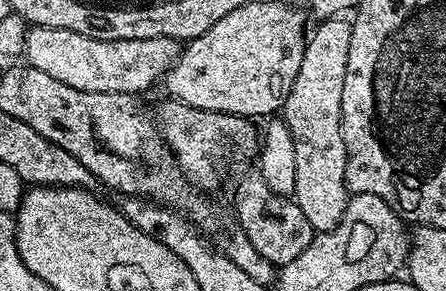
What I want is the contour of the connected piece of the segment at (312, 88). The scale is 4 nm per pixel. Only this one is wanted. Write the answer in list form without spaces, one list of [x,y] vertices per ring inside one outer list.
[[[343,16],[324,18],[319,27],[310,31],[305,56],[301,56],[301,72],[293,80],[293,88],[283,101],[281,120],[293,136],[293,148],[297,152],[297,184],[293,201],[305,212],[305,220],[316,232],[337,228],[347,207],[349,191],[345,181],[345,140],[341,128],[341,88],[345,88],[345,64],[349,64],[349,39],[352,38],[351,22]]]

